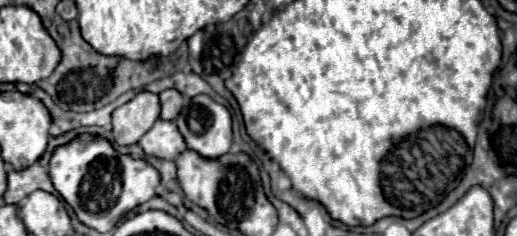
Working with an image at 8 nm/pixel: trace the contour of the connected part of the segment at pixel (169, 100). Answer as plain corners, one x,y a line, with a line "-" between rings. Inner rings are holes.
165,90
159,94
159,102
161,102
161,118
175,120
175,116
183,106
183,96
177,90

